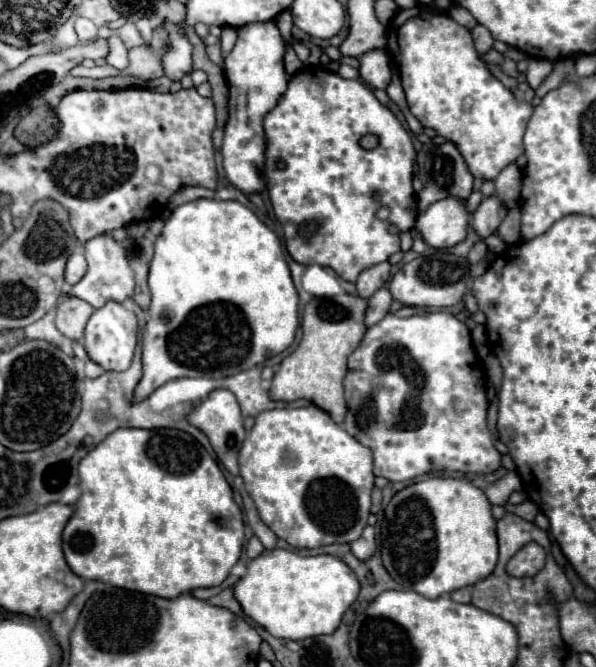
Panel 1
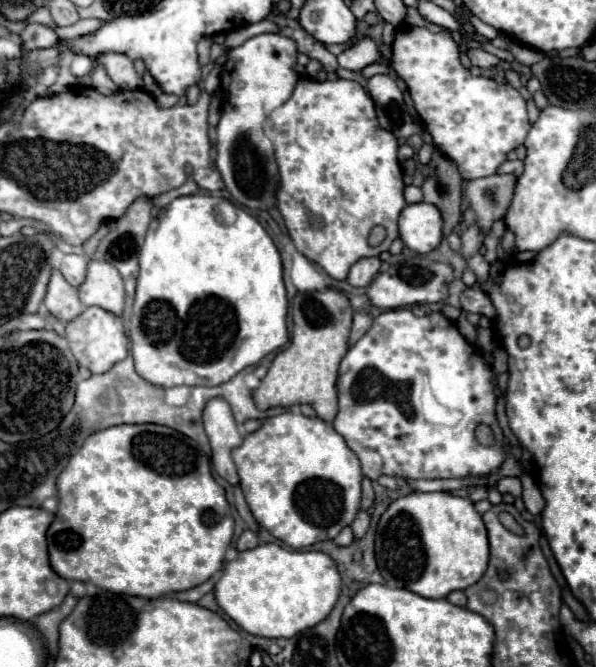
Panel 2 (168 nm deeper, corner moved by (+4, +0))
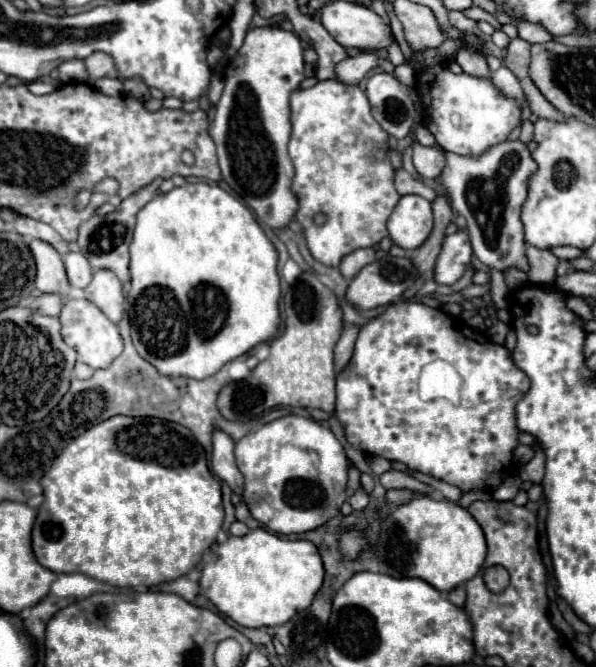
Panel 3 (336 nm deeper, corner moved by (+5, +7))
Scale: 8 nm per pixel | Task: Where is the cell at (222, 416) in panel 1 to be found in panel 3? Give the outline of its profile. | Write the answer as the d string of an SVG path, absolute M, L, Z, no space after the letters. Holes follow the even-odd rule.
M214 431L214 451L212 451L212 471L230 485L236 495L244 491L244 477L234 463L234 441L224 431Z

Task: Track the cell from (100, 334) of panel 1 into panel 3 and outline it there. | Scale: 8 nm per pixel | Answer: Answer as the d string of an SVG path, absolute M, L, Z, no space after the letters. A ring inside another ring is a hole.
M88 299L68 301L60 313L60 323L62 323L62 337L72 349L76 349L78 361L94 369L108 367L122 353L122 339L118 333L118 325L110 323L108 317Z

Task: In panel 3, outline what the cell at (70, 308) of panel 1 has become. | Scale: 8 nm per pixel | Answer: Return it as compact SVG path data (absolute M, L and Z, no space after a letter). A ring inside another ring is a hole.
M34 239L28 243L32 257L36 261L36 289L42 293L58 293L58 295L68 295L70 291L70 283L66 279L66 271L64 271L64 263L60 253L40 241Z

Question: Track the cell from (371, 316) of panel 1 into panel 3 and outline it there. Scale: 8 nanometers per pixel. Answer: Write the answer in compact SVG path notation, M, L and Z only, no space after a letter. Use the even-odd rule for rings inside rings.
M344 327L342 337L338 339L336 349L334 349L334 369L336 371L342 371L348 365L348 359L352 357L352 351L354 351L356 335L358 335L358 327Z

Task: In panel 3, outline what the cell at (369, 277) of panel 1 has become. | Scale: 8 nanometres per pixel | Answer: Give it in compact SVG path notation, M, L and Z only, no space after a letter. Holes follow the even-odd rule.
M374 247L356 249L356 251L348 253L348 255L340 261L338 269L340 269L340 273L342 273L346 279L352 279L362 267L366 267L368 263L374 263L374 261L376 261L376 249L374 249Z

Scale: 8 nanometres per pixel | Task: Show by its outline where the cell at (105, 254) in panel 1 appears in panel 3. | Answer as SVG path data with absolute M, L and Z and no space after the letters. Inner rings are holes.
M96 271L92 283L84 289L84 297L100 307L112 323L120 323L124 313L124 289L120 279L112 275L112 271Z

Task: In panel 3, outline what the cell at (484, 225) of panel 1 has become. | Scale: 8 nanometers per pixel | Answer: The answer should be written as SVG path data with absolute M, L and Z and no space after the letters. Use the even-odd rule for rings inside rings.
M464 231L446 235L434 265L434 281L440 285L456 283L470 265L470 259L472 259L472 247L468 235Z

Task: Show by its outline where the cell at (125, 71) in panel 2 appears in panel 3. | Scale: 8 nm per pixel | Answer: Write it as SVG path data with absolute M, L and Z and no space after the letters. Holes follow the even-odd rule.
M92 53L90 57L84 59L84 67L86 67L86 73L88 73L88 81L90 85L94 85L96 79L100 77L116 77L116 69L114 69L114 63L112 63L112 57L106 55L106 53Z

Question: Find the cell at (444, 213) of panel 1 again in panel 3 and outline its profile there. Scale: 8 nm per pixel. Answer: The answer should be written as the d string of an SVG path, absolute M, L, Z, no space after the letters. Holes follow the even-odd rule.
M404 195L388 217L388 235L402 249L416 249L432 231L432 207L420 195Z

